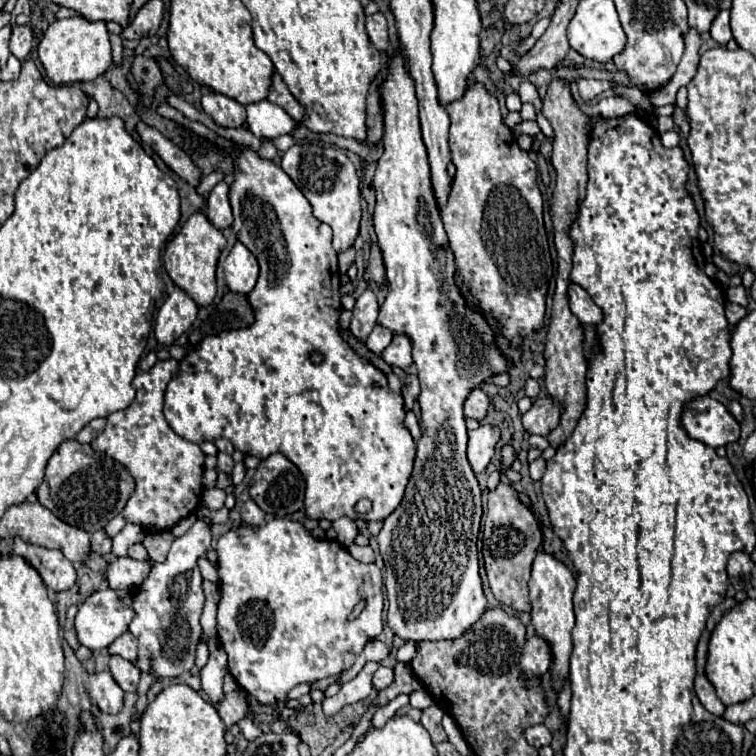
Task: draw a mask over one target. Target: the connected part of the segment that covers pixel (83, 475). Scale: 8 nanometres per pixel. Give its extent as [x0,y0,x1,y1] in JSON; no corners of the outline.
[37,439,135,533]

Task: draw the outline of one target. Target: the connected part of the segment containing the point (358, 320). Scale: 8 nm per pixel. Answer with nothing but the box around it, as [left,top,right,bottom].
[351,289,377,341]

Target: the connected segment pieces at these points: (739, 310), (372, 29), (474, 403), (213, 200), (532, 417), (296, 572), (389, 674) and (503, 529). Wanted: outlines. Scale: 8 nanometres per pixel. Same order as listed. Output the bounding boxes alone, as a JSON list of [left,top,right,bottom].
[[725,303,747,327],[367,13,389,55],[463,387,489,421],[207,181,233,229],[523,397,561,435],[217,519,383,709],[373,665,393,691],[481,483,543,613]]

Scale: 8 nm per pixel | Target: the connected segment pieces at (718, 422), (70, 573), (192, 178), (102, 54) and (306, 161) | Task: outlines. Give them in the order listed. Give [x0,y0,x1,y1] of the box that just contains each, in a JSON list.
[[683,397,739,447],[9,537,75,591],[135,121,199,187],[37,15,113,85],[281,143,361,253]]

